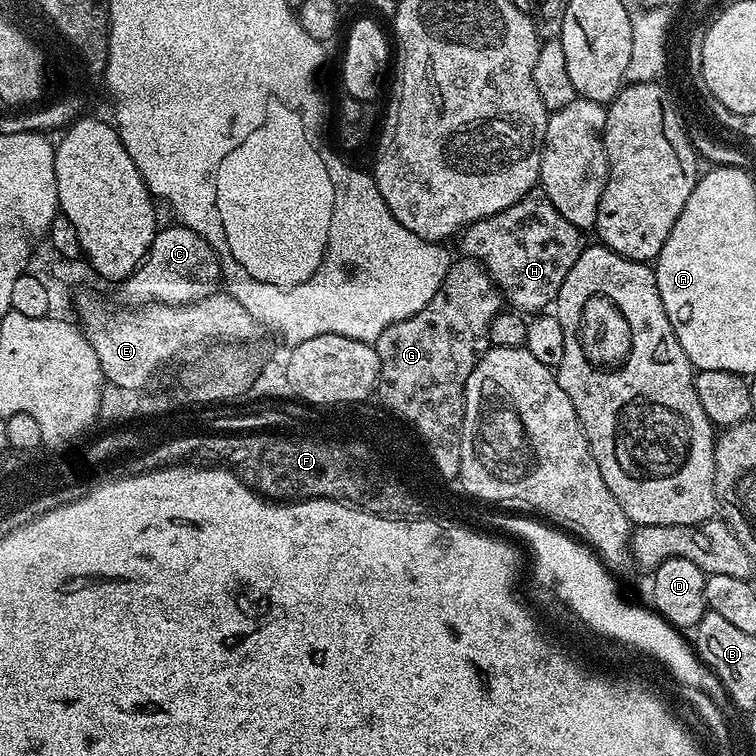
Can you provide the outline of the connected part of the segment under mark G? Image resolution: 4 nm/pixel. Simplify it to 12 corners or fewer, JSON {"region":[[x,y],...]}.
{"region":[[477,260],[374,341],[375,395],[460,475],[466,382],[502,311]]}

